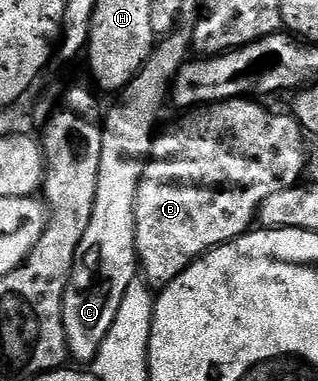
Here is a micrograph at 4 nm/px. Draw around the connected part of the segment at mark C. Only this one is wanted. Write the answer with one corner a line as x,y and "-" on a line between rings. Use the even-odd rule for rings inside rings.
189,30
174,31
163,41
163,43
161,40
151,53
150,60
138,70
138,76
124,89
124,94
121,96
123,99
120,100
107,115
105,112
104,118
101,120
102,144
100,145
100,173
98,174
98,180
96,181
96,201
92,205
92,221
88,221
88,229
84,229
84,237
80,237
80,245
76,245
76,261
72,265
72,273
66,282
64,301
62,302
62,321
64,323
64,333
66,334
66,350
69,358
73,360
73,362
74,359
78,362
75,364
93,364
94,358
100,353
100,345
104,341
104,337
108,337
108,329
112,329
112,321
116,321
116,309
120,309
120,301
124,299
124,293
128,289
128,285
135,282
136,276
139,274
138,251
134,247
134,242
136,241
136,233
134,232
134,198
136,197
136,189
140,183
142,168
145,167
148,162
148,156
151,154
152,146
156,138
154,126
158,123
158,114
162,111
162,102
167,102
170,84
174,82
174,75
182,68
182,64
187,62
188,54
186,55
186,50
189,52
191,47
192,35

